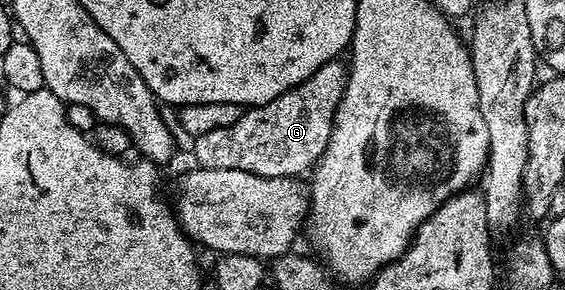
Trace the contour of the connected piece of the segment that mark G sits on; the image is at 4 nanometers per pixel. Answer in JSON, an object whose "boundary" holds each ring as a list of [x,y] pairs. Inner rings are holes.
{"boundary":[[[343,61],[326,63],[321,65],[321,69],[317,69],[317,73],[313,73],[308,79],[301,81],[301,85],[281,93],[281,97],[260,107],[246,108],[240,118],[243,125],[239,125],[239,141],[235,139],[235,153],[239,151],[237,153],[239,157],[235,157],[235,159],[203,159],[198,166],[203,169],[244,170],[245,173],[265,178],[306,176],[329,145],[337,105],[341,101],[347,85],[347,69],[348,64]],[[277,111],[285,111],[285,113],[277,113]],[[269,117],[271,117],[269,129],[263,129],[261,119],[269,119]],[[249,123],[255,123],[255,155],[251,155],[253,149],[247,149],[243,145],[243,139],[247,139],[251,133]]]}

